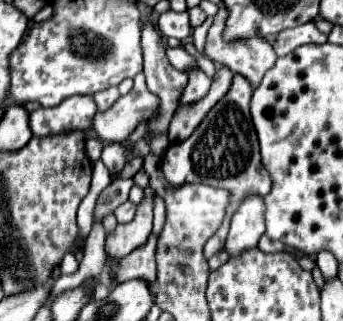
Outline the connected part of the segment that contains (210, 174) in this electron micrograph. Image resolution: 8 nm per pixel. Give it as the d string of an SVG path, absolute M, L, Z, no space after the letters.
M234 76L228 96L224 96L224 100L220 100L206 114L206 118L194 130L194 134L190 138L186 138L184 142L170 146L166 150L166 154L162 156L162 172L164 172L164 178L172 186L208 184L208 186L224 188L230 192L230 204L226 208L222 226L204 247L204 255L207 259L224 246L226 234L228 234L228 224L236 211L236 206L240 206L240 200L244 200L244 196L250 196L252 192L266 196L272 188L270 174L262 166L262 160L260 160L256 130L250 122L252 120L250 118L250 98L252 98L252 86L244 78Z

